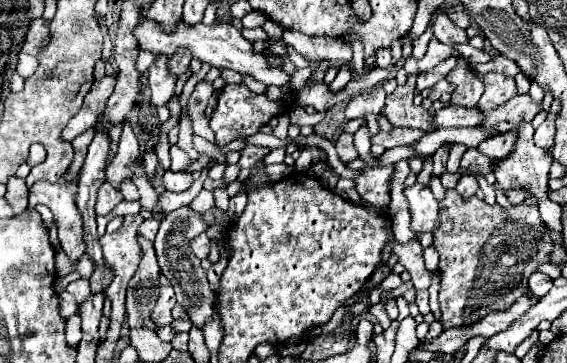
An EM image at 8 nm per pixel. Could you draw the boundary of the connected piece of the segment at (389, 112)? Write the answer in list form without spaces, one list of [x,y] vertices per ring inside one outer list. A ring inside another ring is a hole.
[[[410,75],[404,87],[398,87],[392,95],[386,97],[386,105],[384,105],[386,119],[394,127],[412,127],[424,133],[432,133],[436,129],[432,125],[432,115],[420,113],[420,107],[412,103],[414,87],[416,87],[416,75]]]

